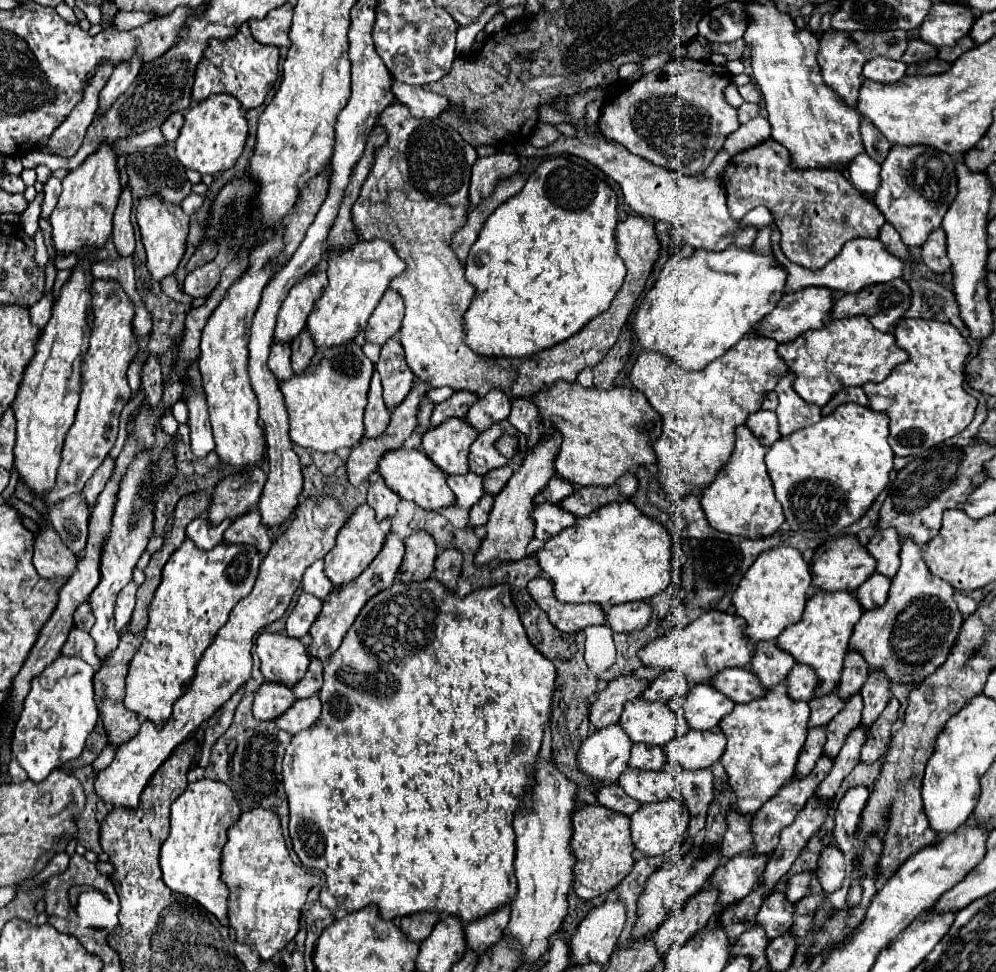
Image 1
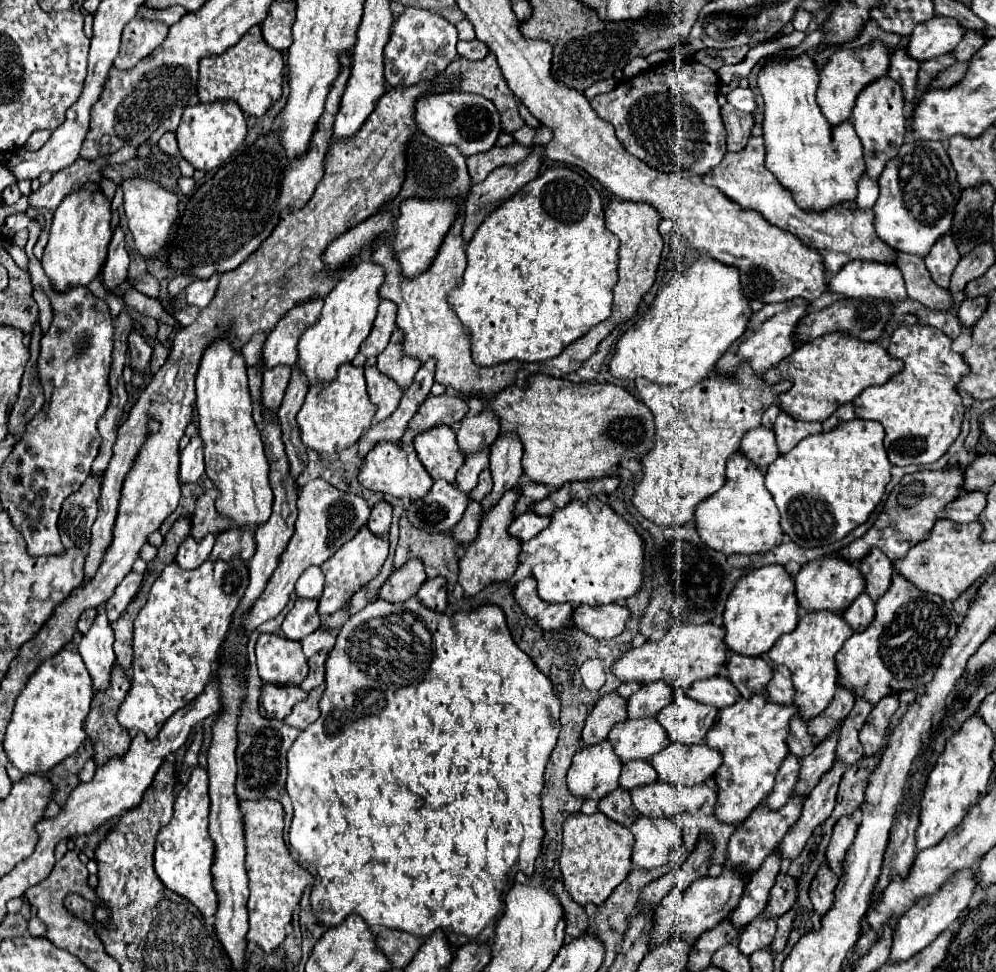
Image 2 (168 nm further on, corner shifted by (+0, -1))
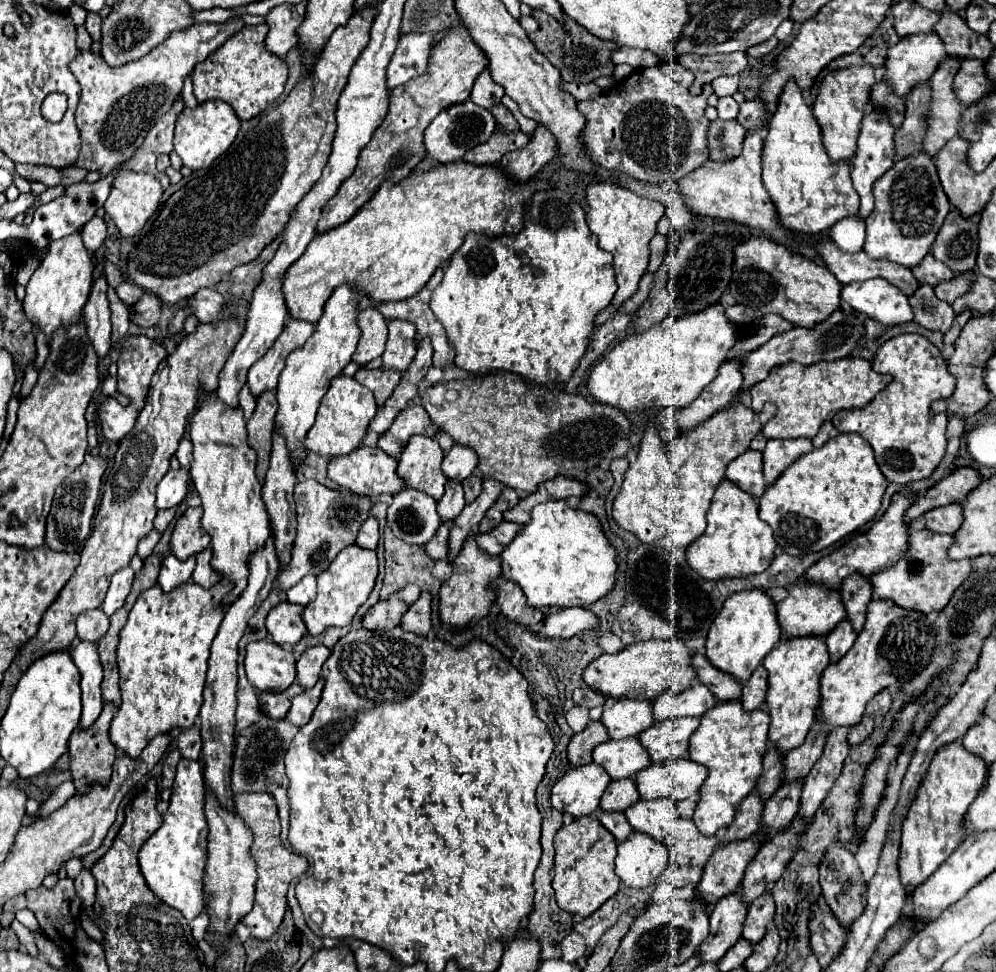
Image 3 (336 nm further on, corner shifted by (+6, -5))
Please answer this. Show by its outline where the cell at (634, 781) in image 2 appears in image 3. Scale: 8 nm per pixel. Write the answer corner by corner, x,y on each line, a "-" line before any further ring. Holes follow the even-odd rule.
628,777
624,781
612,781
608,785
608,789
602,795
600,807
604,811
626,811
638,799
640,799
640,795
636,789
636,781
632,777

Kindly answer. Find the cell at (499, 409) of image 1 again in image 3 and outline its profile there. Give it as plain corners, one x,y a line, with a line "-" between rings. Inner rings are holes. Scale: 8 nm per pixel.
452,445
452,449
446,453
442,461
442,471
450,479
464,481
478,469
478,457
476,451
464,445

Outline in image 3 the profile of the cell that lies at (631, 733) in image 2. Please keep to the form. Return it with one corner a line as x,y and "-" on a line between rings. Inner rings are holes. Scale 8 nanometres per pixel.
628,737
624,741
610,739
596,745
592,761
602,765
612,779
634,777
640,769
652,763
648,751
644,751
638,737

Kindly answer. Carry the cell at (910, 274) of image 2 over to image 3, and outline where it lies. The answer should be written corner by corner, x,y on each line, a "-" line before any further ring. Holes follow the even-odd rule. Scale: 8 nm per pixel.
920,285
912,297
908,297
910,307
914,311
914,321
926,329
946,333
956,317
952,305
940,301
934,293
934,287

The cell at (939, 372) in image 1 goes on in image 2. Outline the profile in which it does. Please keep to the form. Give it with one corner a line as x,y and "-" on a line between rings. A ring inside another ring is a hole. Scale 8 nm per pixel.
898,327
890,337
888,355
904,363
902,373
894,375
880,387
866,389
852,401
856,417
882,423
886,431
884,447
890,463
896,467
928,465
938,461
960,433
966,409
956,385
968,373
968,365
962,355
950,349
950,345
952,341
934,327

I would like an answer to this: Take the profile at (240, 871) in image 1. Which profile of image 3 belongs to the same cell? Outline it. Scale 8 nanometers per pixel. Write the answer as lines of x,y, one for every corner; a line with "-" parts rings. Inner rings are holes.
242,793
234,797
236,813
244,819
248,829
254,835
250,855
256,861
258,869
258,881
256,881
256,899
250,913
246,913
240,921
252,931
256,939
268,939
276,933
280,927
284,913
286,913
286,891
292,879
300,877
308,869
308,861
292,851
288,851
280,841
280,821
278,821
278,809
274,803
274,797
268,793

